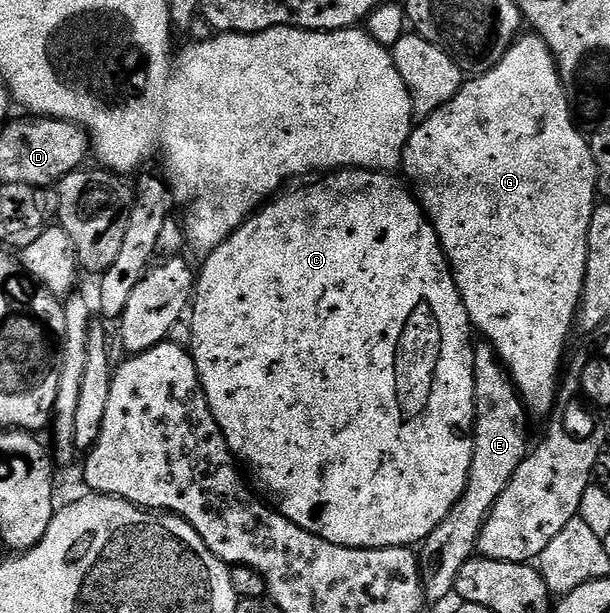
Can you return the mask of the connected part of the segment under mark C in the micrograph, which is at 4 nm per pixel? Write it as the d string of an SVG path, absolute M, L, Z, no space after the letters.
M345 168L325 175L317 184L308 184L297 192L285 191L267 203L256 209L249 216L247 222L238 226L226 242L222 242L213 252L203 257L204 269L199 269L194 295L190 305L190 320L192 316L192 344L190 351L192 361L196 363L196 369L200 375L200 381L204 387L204 393L208 399L210 410L226 438L228 448L233 457L245 469L252 471L256 479L255 487L266 497L267 503L275 507L294 526L322 538L326 542L334 542L338 546L347 548L402 548L405 546L419 545L432 533L434 526L450 514L454 502L462 498L466 490L466 482L470 474L470 458L472 457L472 430L476 422L476 403L474 402L474 329L471 320L466 314L466 306L460 300L460 291L452 277L452 270L448 267L448 259L440 245L438 234L433 230L432 223L425 216L413 193L403 183L396 181L395 175L386 172L365 172L363 168Z

